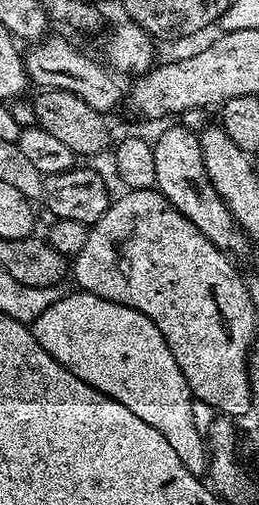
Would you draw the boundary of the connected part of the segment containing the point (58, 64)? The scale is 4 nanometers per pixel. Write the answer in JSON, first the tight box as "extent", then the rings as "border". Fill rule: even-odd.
{"extent":[25,36,125,114],"border":[[[51,36],[42,42],[34,43],[28,50],[31,51],[26,51],[25,54],[27,76],[34,85],[36,82],[36,87],[73,92],[102,114],[109,114],[109,111],[118,106],[122,96],[124,99],[125,90],[122,90],[113,78],[115,76],[101,62],[95,62],[69,41]]]}

